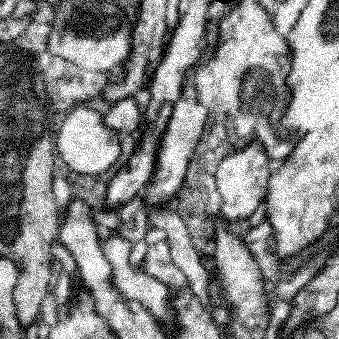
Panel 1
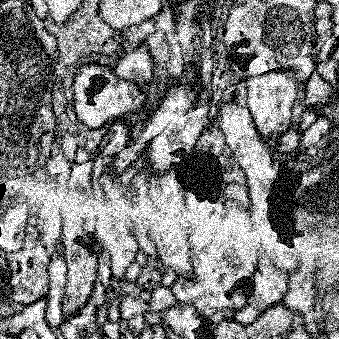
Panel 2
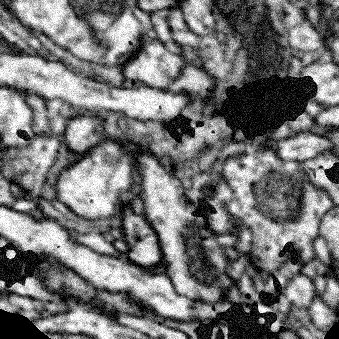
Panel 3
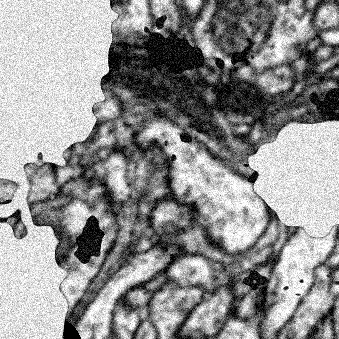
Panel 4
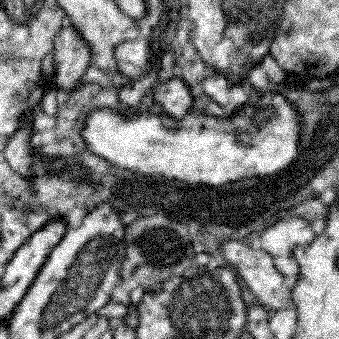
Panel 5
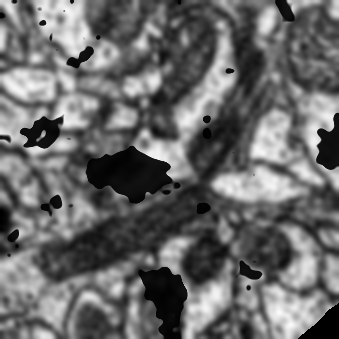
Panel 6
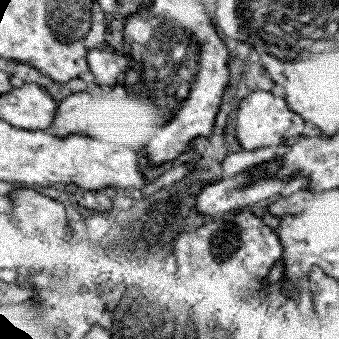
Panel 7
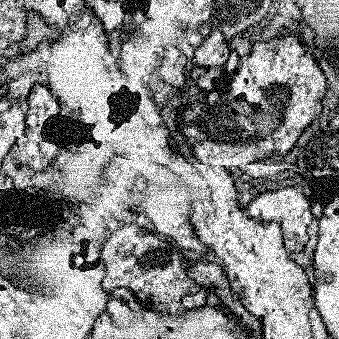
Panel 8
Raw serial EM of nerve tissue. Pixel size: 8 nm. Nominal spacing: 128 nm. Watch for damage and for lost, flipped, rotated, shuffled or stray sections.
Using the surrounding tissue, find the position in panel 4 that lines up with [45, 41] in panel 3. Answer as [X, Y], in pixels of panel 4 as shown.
[95, 275]

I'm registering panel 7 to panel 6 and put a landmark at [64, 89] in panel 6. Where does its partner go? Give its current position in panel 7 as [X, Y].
[44, 103]

